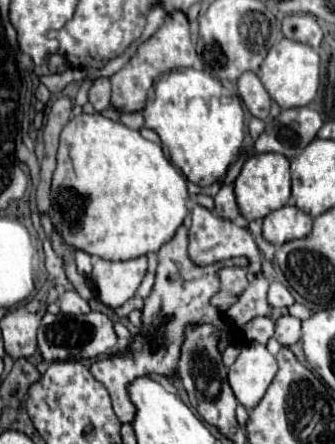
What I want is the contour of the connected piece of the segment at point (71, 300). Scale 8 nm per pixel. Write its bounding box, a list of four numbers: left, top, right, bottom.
[58,290,90,316]

